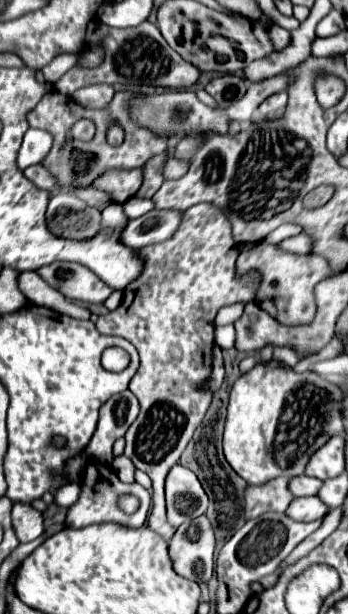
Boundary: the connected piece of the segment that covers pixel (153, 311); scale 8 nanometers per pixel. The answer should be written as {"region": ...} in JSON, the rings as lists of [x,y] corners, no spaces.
{"region":[[[206,203],[194,205],[184,211],[180,227],[174,231],[174,237],[142,249],[134,249],[134,253],[142,257],[142,273],[124,289],[122,305],[116,311],[98,317],[96,329],[104,335],[118,335],[128,339],[140,353],[140,369],[130,381],[130,391],[136,393],[140,401],[140,415],[126,433],[124,455],[136,465],[136,469],[142,469],[152,479],[154,493],[148,527],[166,541],[170,541],[176,529],[166,521],[164,479],[168,471],[178,463],[184,447],[188,445],[194,429],[202,423],[202,417],[206,415],[212,401],[212,391],[202,387],[206,387],[212,367],[214,317],[216,311],[224,305],[252,301],[258,287],[258,275],[250,273],[236,279],[234,263],[238,257],[238,247],[230,235],[230,221],[218,207]]]}

